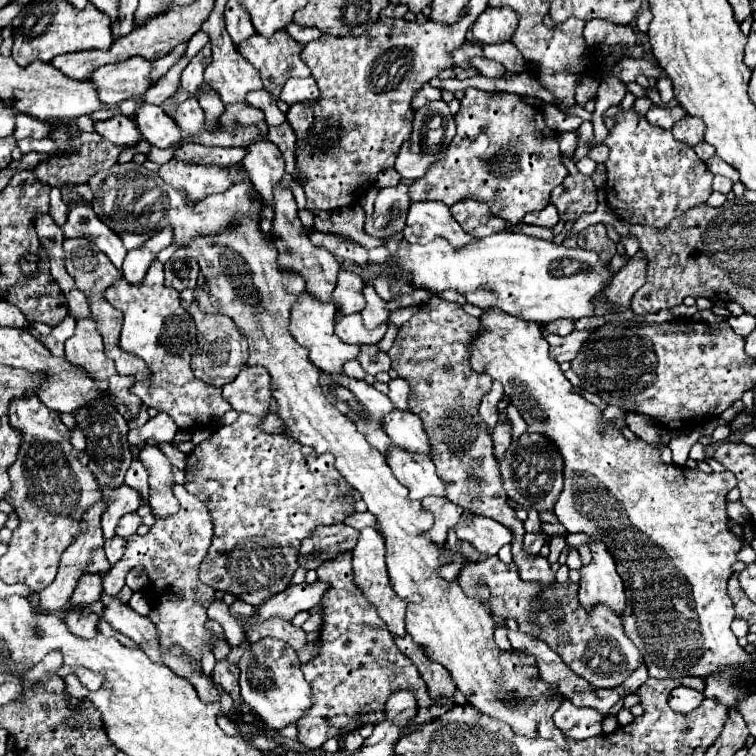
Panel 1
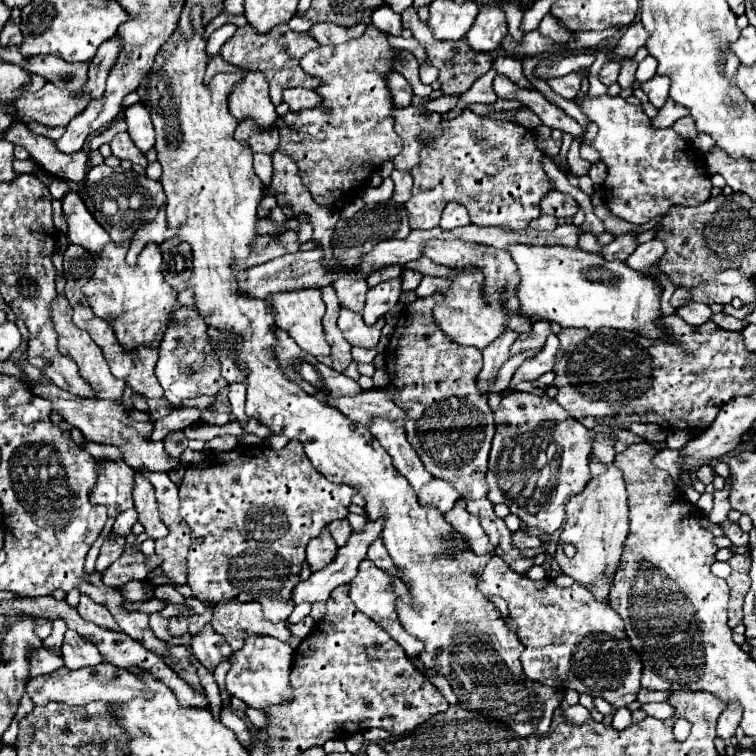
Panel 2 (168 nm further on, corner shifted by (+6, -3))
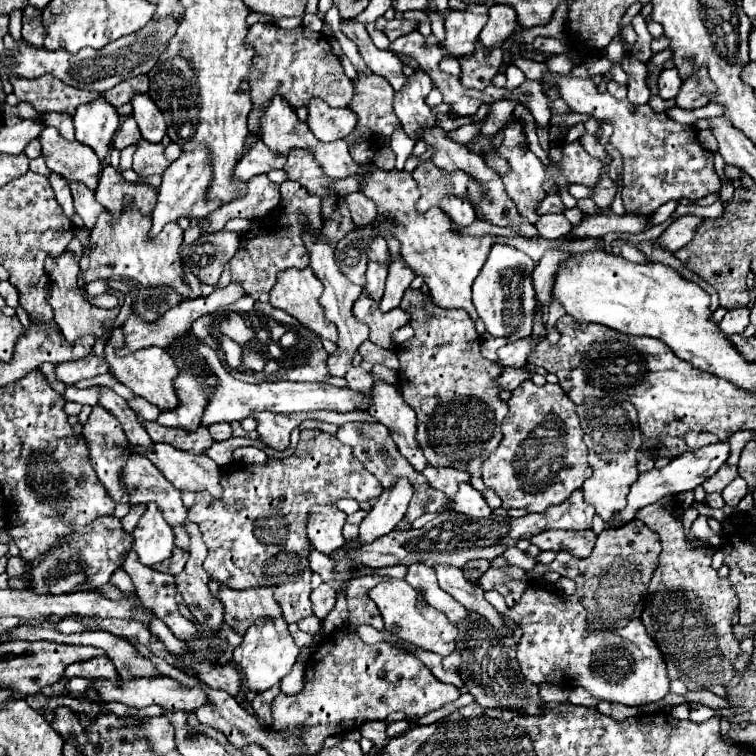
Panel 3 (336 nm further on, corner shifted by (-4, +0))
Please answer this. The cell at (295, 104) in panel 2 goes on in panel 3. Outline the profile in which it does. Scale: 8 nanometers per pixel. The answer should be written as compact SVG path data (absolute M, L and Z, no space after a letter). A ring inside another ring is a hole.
M314 99L314 103L308 105L308 127L320 141L346 139L356 123L356 113L350 107L334 109L322 103L322 99Z

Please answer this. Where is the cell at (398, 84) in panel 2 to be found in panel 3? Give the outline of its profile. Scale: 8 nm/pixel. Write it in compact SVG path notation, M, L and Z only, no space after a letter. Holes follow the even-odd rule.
M340 21L340 31L352 39L362 55L362 59L366 61L366 65L376 73L382 75L392 87L394 91L400 91L406 83L406 77L402 73L402 63L400 59L392 53L392 51L380 51L378 47L374 47L370 35L366 33L362 23L354 23L354 21Z

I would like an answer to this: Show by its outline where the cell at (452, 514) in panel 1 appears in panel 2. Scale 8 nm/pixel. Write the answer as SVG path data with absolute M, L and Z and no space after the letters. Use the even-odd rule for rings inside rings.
M432 478L432 482L428 482L428 486L424 486L424 490L418 492L418 500L422 506L434 506L442 514L452 510L452 506L458 502L458 498L460 498L460 494L456 494L456 490L452 490L452 486L448 486L448 482L440 482L436 478Z

